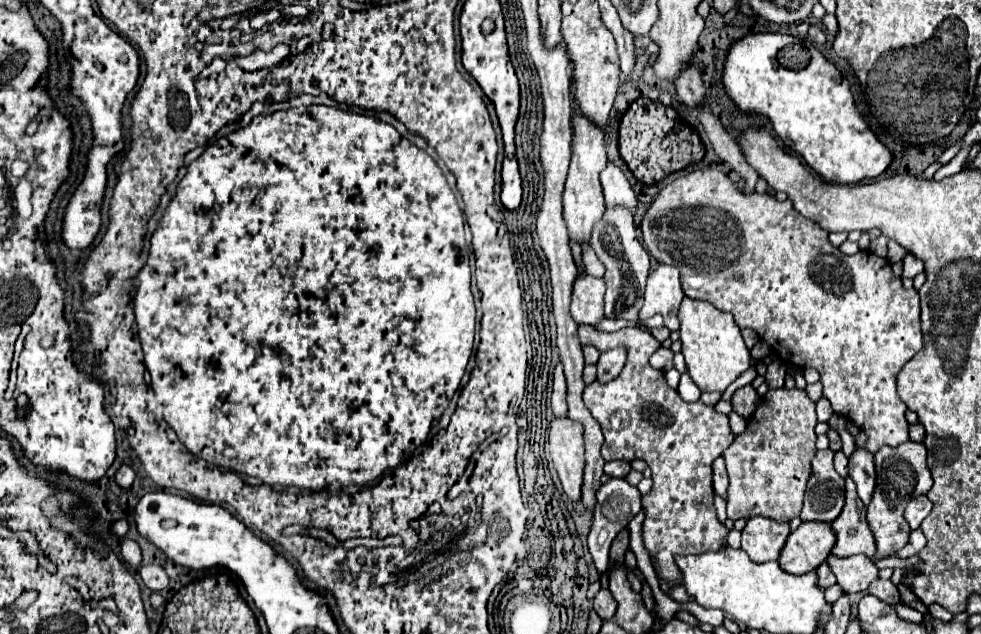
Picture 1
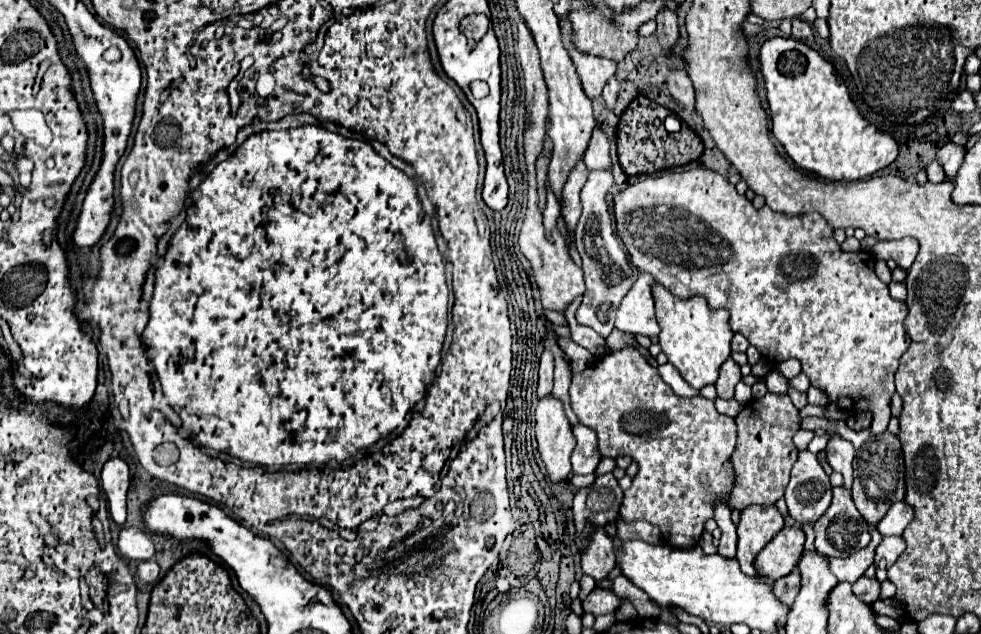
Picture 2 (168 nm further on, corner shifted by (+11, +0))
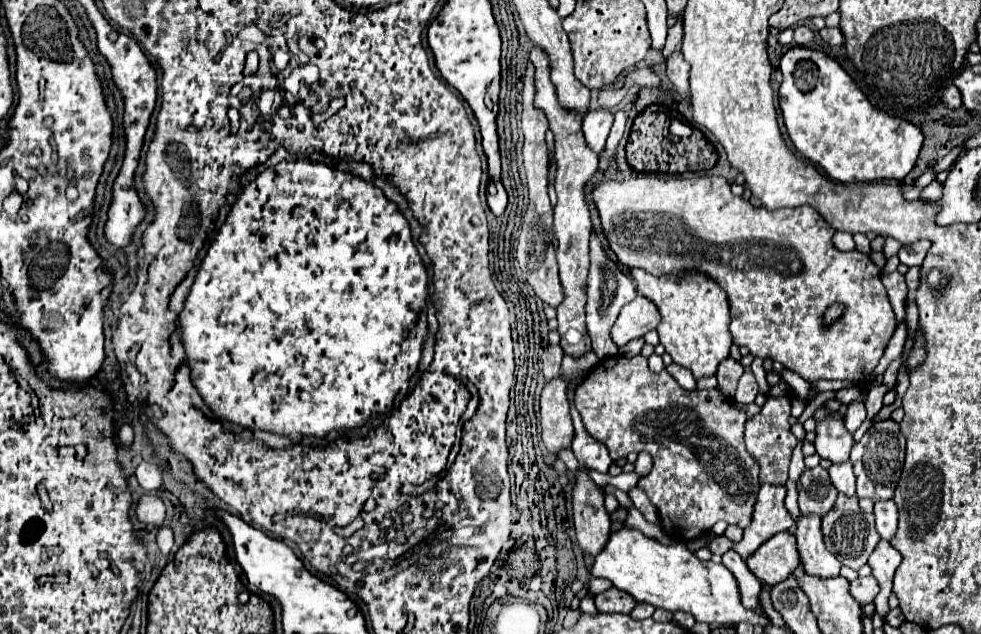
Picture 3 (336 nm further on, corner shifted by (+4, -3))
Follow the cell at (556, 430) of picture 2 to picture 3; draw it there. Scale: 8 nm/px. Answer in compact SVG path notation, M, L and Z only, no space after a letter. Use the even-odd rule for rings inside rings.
M558 377L546 383L540 395L542 439L548 453L554 453L554 455L558 455L562 449L570 449L572 437L574 437L566 389L568 389L568 383L562 377Z

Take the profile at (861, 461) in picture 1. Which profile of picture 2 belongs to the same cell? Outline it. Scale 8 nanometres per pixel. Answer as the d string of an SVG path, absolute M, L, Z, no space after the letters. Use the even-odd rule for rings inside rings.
M833 434L827 442L825 448L827 454L827 462L831 464L831 468L835 472L841 472L845 478L845 488L849 490L853 484L853 456L855 456L855 448L853 444L849 444L845 438L841 438L839 434Z

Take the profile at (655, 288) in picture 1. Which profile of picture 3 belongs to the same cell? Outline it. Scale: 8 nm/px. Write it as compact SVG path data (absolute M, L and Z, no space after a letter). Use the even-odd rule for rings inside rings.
M638 295L632 303L626 303L612 327L612 341L622 347L630 339L644 337L648 331L656 329L660 323L658 307L644 299L644 295Z

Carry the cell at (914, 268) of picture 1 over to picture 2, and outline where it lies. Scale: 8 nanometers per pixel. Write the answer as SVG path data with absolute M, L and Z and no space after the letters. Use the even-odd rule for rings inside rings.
M903 238L903 240L891 240L891 242L877 242L873 246L873 256L881 260L893 258L901 268L909 268L919 252L919 242L915 238Z

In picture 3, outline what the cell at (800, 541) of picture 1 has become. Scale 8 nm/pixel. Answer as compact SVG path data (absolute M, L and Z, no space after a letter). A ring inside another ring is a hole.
M790 531L774 535L764 545L760 545L752 557L748 557L746 565L760 581L768 585L788 579L800 565L796 537Z

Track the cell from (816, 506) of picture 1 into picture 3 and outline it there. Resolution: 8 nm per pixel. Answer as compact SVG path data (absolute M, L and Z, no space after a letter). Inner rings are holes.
M820 465L814 469L804 469L800 475L800 497L798 505L804 515L820 515L824 517L838 497L836 487L832 487L832 481L828 477L828 471Z

